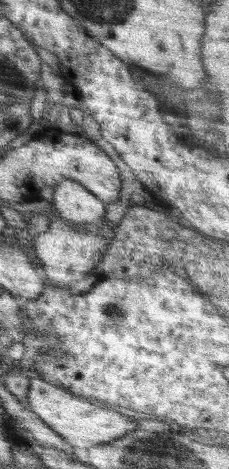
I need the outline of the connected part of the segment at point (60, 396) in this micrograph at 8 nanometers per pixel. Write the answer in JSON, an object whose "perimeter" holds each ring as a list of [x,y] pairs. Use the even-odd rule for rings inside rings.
{"perimeter":[[[41,377],[29,380],[26,406],[72,447],[89,448],[105,444],[136,429],[135,419],[108,408],[90,404],[86,399],[72,395],[62,387],[55,386]]]}

